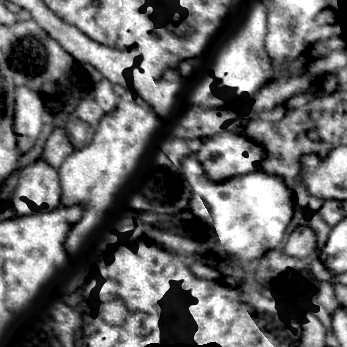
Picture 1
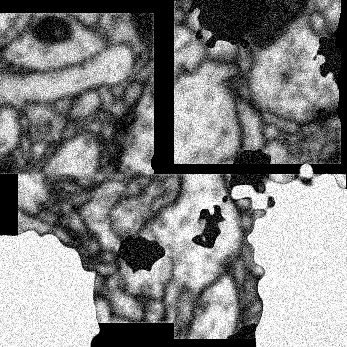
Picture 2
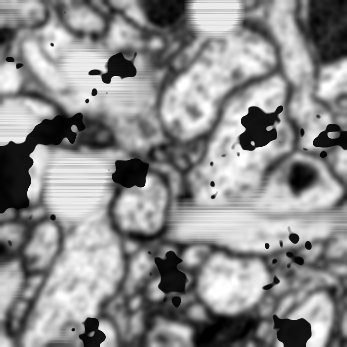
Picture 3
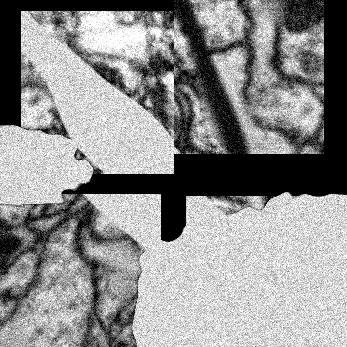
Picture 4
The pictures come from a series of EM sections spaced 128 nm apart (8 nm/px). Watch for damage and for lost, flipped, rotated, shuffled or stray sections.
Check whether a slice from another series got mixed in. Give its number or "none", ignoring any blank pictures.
none

